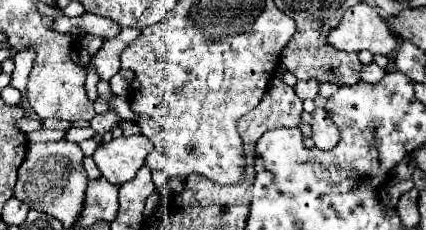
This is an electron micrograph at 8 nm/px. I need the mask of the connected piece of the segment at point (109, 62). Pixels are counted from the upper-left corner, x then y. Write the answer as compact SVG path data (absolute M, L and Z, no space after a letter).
M121 28L121 34L115 40L109 40L103 44L103 48L91 56L91 68L97 72L99 80L109 82L119 70L119 56L123 54L123 50L127 48L127 44L135 42L139 38L139 30L137 28Z

